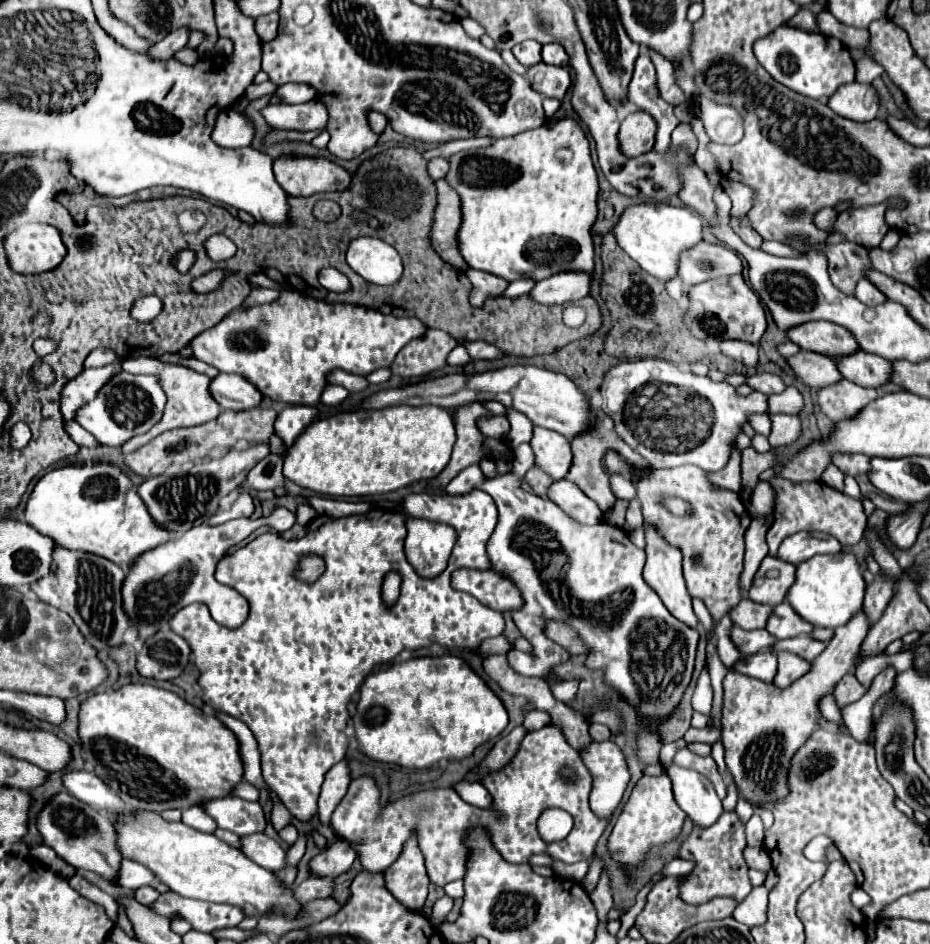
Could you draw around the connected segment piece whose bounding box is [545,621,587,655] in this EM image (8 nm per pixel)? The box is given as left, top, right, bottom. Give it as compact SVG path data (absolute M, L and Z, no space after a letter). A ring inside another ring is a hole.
M547 621L547 629L545 629L545 633L547 633L553 641L557 641L559 645L567 647L567 649L571 651L571 655L587 653L587 651L583 649L583 643L581 643L581 641L579 641L579 637L575 635L575 631L573 631L569 625L565 625L565 623Z

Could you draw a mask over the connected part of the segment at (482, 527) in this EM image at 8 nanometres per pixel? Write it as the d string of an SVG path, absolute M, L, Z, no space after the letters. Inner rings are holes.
M481 489L469 491L465 495L413 493L405 497L401 511L371 509L365 515L339 519L319 515L309 521L307 533L301 539L283 541L275 537L276 533L267 532L247 543L243 549L225 555L217 563L215 579L221 585L239 591L249 603L249 617L241 627L221 627L209 615L205 603L191 603L177 611L169 621L171 629L179 633L193 649L203 701L217 711L241 719L253 731L259 743L263 779L297 819L309 821L317 817L317 797L323 777L335 763L343 759L347 749L347 737L343 733L349 719L347 703L369 675L371 667L391 661L405 649L415 651L421 647L431 647L433 643L457 649L475 649L483 639L503 633L505 619L501 613L487 609L475 597L451 587L451 573L459 567L477 571L487 571L491 567L491 561L485 553L485 543L491 537L495 523L497 507L493 499ZM411 517L445 523L457 531L457 541L451 551L449 565L435 579L419 577L405 559L405 521ZM301 553L317 553L325 561L325 573L311 585L293 577L293 569ZM391 571L397 571L403 583L399 601L387 609L381 599L381 585L385 575Z

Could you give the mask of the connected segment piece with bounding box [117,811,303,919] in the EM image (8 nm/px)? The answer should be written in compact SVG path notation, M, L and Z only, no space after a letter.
M137 811L137 815L125 817L121 821L117 845L123 857L129 857L151 869L161 883L181 897L237 905L245 917L257 919L279 915L287 919L299 919L303 915L303 905L295 901L293 889L285 887L285 883L275 873L259 867L239 849L229 847L215 835L195 831L181 821L169 823L159 813Z

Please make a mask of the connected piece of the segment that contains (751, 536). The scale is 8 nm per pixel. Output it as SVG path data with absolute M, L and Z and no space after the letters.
M753 515L751 525L745 533L745 569L741 575L741 585L745 587L745 591L749 589L751 579L759 569L759 563L767 557L767 541L765 541L767 529L769 519L765 515Z

